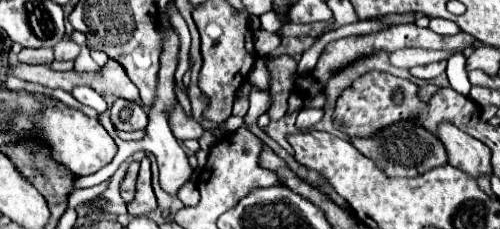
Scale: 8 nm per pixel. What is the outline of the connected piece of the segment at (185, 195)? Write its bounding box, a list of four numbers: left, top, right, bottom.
[178,182,200,207]

